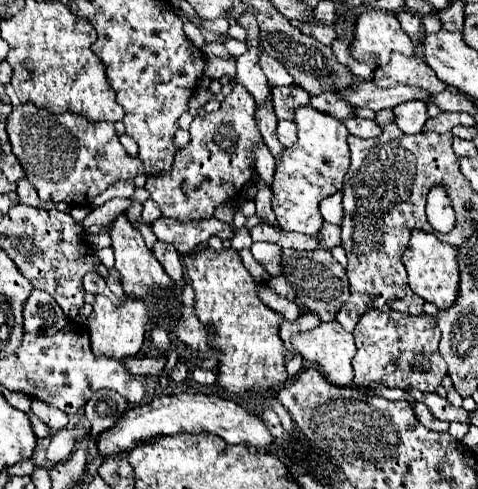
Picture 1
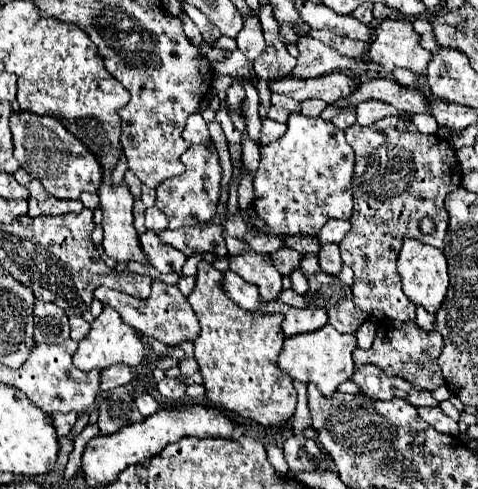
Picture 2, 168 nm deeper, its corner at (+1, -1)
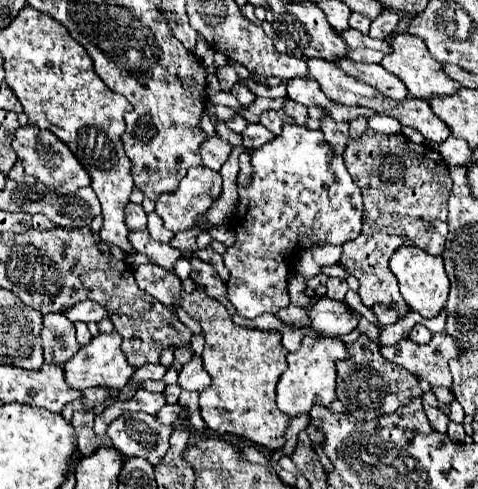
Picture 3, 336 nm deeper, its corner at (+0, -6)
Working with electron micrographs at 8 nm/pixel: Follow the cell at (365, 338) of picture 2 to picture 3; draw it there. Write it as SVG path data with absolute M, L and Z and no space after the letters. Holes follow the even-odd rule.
M360 334L360 338L352 344L348 344L350 358L340 360L336 364L338 370L338 400L342 400L352 416L358 416L362 420L372 420L382 414L394 412L402 404L410 404L414 398L422 398L424 390L420 388L420 382L414 374L404 372L404 368L398 368L396 364L388 362L380 354L380 346L368 336Z

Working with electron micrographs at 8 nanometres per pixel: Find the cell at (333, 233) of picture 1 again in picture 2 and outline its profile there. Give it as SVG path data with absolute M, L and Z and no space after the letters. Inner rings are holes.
M321 245L321 253L319 253L319 267L321 271L327 271L331 275L339 275L343 269L343 261L339 255L339 247L337 245Z

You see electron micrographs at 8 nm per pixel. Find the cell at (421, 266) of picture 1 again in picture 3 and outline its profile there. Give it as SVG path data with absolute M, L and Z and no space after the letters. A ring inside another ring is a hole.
M402 246L390 258L390 268L392 268L394 276L398 278L402 298L406 300L406 304L412 310L420 312L424 318L434 318L440 314L440 310L446 306L448 290L450 290L450 280L444 270L442 256L426 254L418 246Z

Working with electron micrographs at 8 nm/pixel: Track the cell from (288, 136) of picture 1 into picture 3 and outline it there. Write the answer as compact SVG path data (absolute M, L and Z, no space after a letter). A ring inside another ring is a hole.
M248 124L248 128L242 132L242 146L252 152L260 146L264 146L266 142L270 142L274 136L268 128L262 128L262 124Z

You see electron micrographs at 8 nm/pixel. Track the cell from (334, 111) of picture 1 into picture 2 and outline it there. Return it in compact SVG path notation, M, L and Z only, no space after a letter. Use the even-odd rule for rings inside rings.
M307 99L307 101L301 101L301 113L307 115L307 117L319 117L325 107L327 107L327 103L323 103L321 99Z

